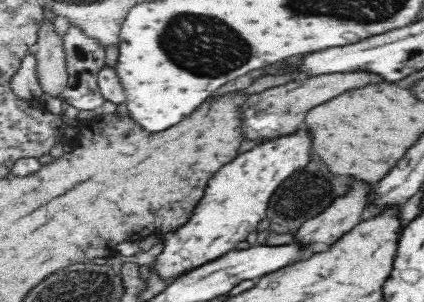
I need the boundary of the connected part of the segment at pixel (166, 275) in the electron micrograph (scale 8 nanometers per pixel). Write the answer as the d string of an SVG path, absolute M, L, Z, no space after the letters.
M306 129L295 134L275 138L257 144L251 150L235 157L225 168L221 168L205 186L205 194L195 206L191 218L162 234L163 250L149 264L156 277L168 285L179 276L207 264L237 248L239 242L257 228L267 215L269 198L287 177L303 168L310 159L310 138Z

